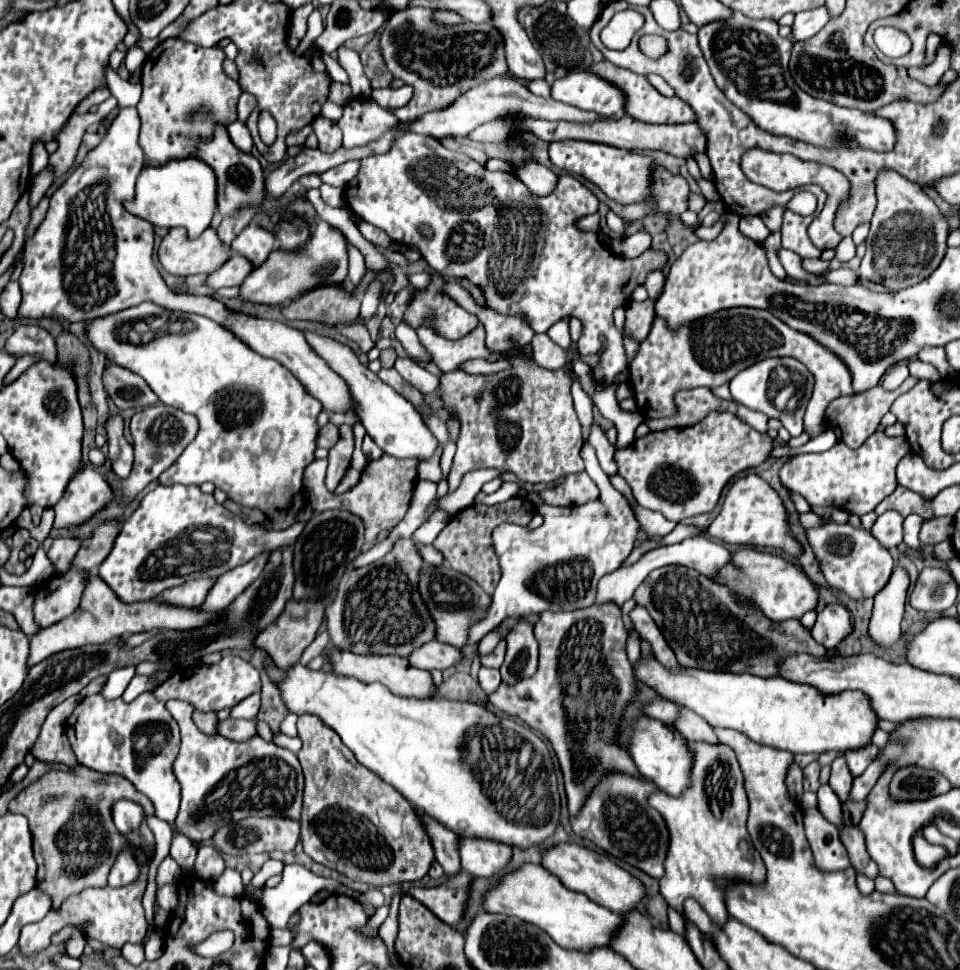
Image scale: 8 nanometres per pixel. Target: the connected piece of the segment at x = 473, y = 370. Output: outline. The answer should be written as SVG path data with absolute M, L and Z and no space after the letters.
M474 358L474 360L466 360L460 364L460 370L468 372L468 374L490 374L490 372L500 372L506 368L508 364L502 362L488 362L484 358Z

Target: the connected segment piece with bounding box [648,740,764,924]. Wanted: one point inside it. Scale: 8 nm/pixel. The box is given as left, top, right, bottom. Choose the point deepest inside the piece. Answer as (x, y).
(706, 825)

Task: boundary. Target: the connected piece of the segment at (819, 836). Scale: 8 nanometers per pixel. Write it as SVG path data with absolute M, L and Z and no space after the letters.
M816 808L804 810L804 826L816 866L822 870L846 870L850 866L846 848L840 840L840 828L830 824Z

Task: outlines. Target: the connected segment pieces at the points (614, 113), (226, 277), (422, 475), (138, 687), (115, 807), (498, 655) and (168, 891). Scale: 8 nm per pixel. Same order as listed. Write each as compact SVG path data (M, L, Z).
M584 70L556 78L550 86L550 96L580 110L594 110L606 118L624 116L624 94L620 94L616 86Z
M236 254L224 266L220 266L220 270L216 270L216 274L208 276L208 284L214 290L218 290L222 286L240 286L252 270L254 270L252 262L248 262L244 256Z
M440 444L440 448L436 450L436 454L428 462L420 462L420 466L418 466L418 478L420 480L430 480L434 484L438 484L440 480L444 480L444 474L440 470L442 450L444 450L444 444Z
M134 676L132 678L132 682L128 684L128 688L126 688L126 692L122 694L122 700L124 702L132 702L134 698L138 698L142 692L152 692L156 688L156 684L152 682L152 678L150 676Z
M120 800L120 802L112 804L112 820L114 820L114 826L118 828L118 832L126 834L140 826L140 822L144 820L144 810L140 804L136 804L132 800Z
M500 640L498 646L490 654L480 656L480 664L488 668L498 668L502 662L504 662L504 640Z
M166 884L166 886L158 888L156 902L162 908L166 908L168 912L174 912L176 910L176 884Z

